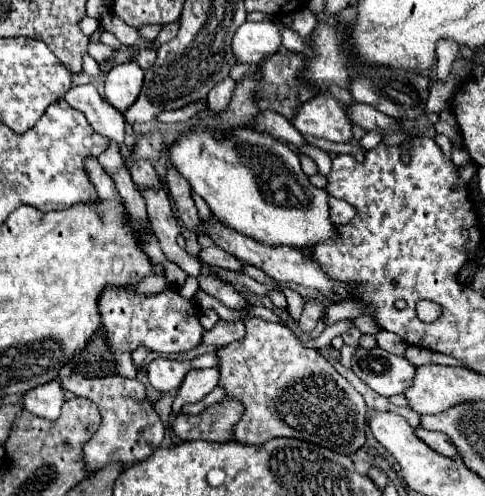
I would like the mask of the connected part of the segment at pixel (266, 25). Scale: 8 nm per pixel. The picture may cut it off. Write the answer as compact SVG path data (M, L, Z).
M271 20L247 22L235 32L233 48L239 62L257 66L281 48L281 30Z

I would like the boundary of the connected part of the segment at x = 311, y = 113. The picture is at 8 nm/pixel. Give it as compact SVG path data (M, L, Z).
M323 92L299 106L293 126L301 134L327 138L331 142L349 142L353 138L345 108L331 94Z

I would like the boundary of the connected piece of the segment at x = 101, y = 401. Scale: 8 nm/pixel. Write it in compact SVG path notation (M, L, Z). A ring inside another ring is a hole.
M71 374L71 376L57 376L57 382L75 396L91 398L101 410L101 426L83 448L83 460L89 474L105 468L111 462L121 462L121 464L143 462L159 448L165 430L157 412L149 404L145 388L139 380L127 380L119 376L85 378L83 374Z

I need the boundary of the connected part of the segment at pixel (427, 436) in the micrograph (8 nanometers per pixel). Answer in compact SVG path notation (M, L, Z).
M415 428L415 434L429 446L429 448L433 448L437 454L443 454L443 456L447 456L447 458L453 458L453 460L457 460L457 458L461 458L459 456L459 450L455 448L455 444L443 434L443 432L429 432L429 430L423 430L423 428Z

